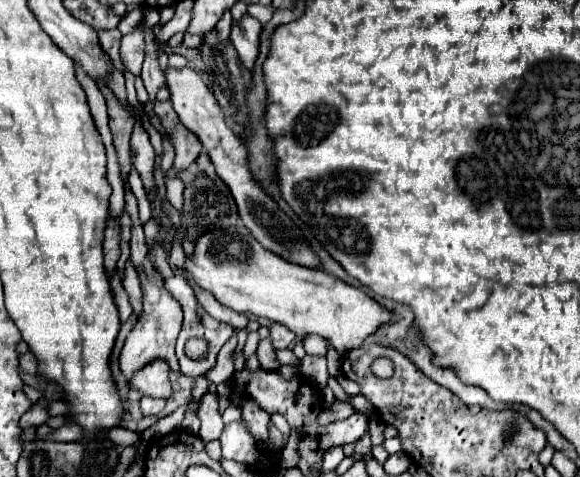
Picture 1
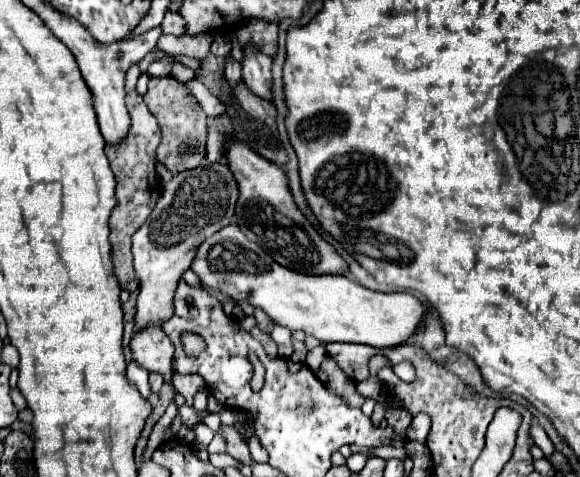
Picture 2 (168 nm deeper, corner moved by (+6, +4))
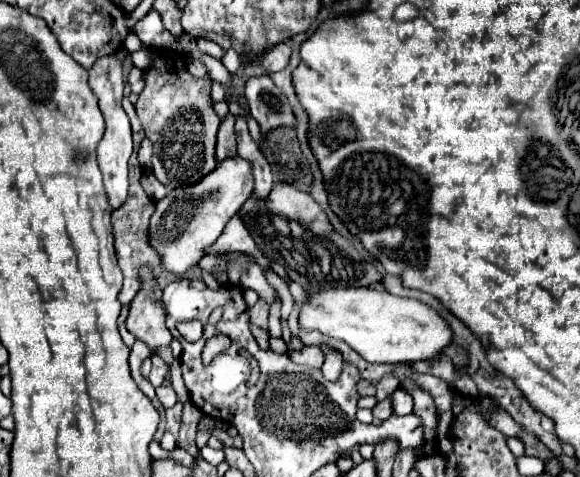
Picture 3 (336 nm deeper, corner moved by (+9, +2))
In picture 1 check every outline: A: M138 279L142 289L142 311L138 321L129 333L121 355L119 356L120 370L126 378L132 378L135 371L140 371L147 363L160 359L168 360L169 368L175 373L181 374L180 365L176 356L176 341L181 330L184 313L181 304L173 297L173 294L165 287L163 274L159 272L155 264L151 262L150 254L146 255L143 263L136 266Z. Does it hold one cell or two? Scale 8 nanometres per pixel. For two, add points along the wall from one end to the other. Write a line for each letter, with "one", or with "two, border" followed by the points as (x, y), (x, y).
A: one

